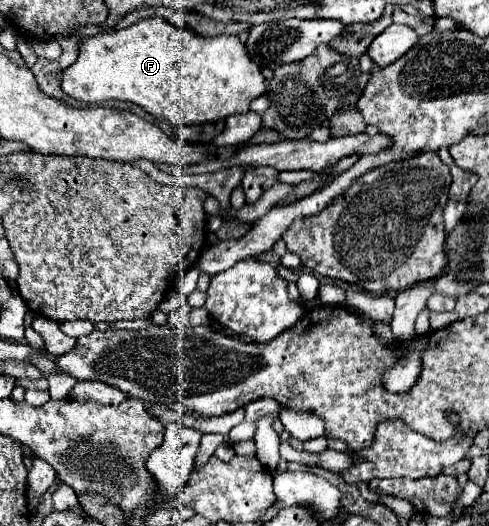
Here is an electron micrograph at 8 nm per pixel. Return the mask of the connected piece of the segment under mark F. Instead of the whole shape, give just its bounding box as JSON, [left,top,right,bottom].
[62,17,266,125]

